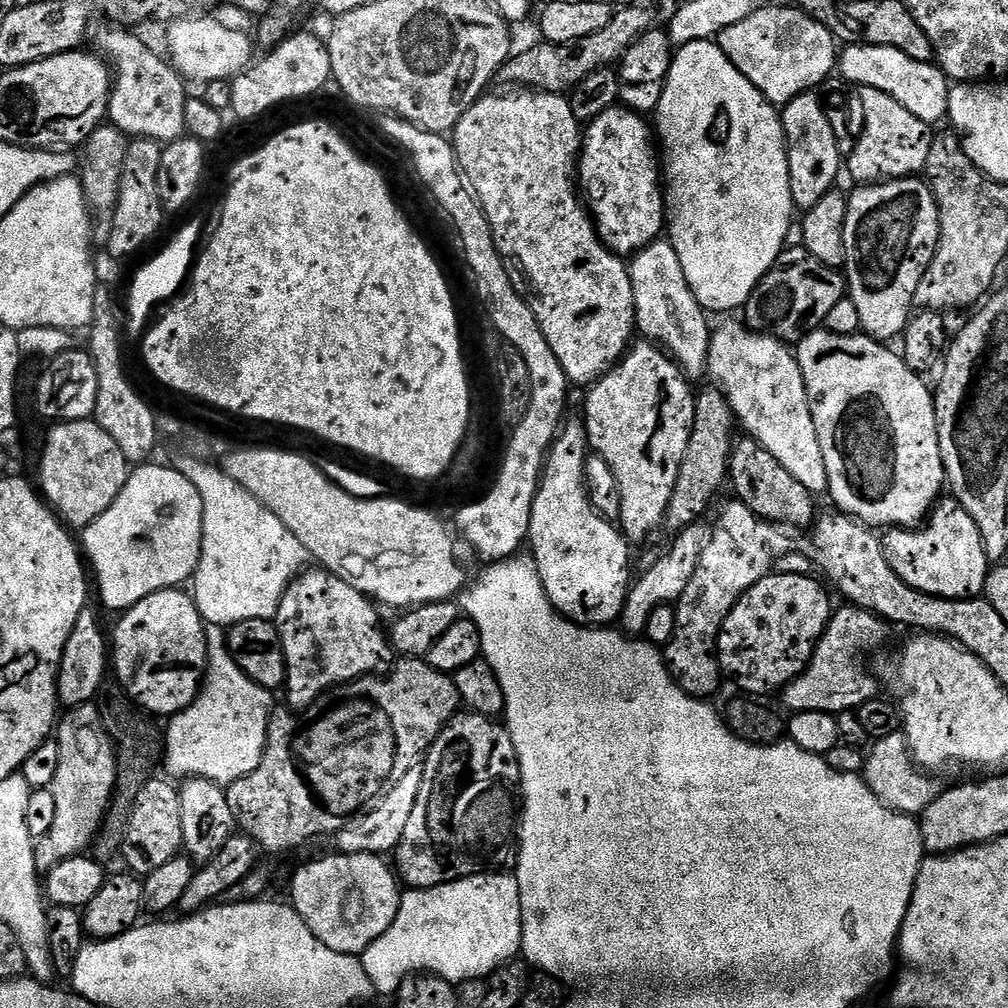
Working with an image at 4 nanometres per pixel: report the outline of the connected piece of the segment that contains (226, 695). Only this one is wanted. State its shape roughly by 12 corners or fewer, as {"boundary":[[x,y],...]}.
{"boundary":[[207,625],[196,701],[167,721],[169,777],[227,786],[262,762],[273,693]]}

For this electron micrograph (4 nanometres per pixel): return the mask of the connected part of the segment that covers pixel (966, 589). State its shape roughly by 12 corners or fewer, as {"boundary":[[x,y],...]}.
{"boundary":[[941,499],[915,530],[885,531],[890,570],[951,600],[984,591],[974,518]]}

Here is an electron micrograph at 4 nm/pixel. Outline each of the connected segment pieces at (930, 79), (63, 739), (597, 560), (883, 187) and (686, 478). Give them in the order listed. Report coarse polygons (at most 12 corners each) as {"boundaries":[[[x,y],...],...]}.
{"boundaries":[[[853,44],[850,83],[890,94],[914,118],[947,117],[950,81],[902,50]],[[95,703],[59,717],[54,826],[36,870],[91,849],[116,791]],[[588,434],[544,461],[527,543],[548,601],[604,628],[628,597],[629,541],[588,501]],[[920,178],[848,196],[846,296],[892,342],[940,237]],[[719,388],[694,426],[663,527],[697,523],[725,487],[738,421]]]}

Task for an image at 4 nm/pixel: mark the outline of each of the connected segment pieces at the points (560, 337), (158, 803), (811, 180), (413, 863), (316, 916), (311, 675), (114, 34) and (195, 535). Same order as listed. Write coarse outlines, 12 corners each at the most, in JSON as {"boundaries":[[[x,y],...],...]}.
{"boundaries":[[[485,94],[450,139],[550,350],[595,384],[633,343],[628,264],[578,195],[564,94]],[[142,786],[122,860],[141,878],[181,855],[180,790]],[[815,91],[783,105],[790,194],[809,212],[842,176]],[[461,711],[422,760],[394,853],[409,889],[518,855],[520,759]],[[331,855],[293,874],[318,942],[360,956],[402,888],[383,855]],[[319,566],[274,623],[286,704],[309,708],[398,656],[372,597]],[[120,28],[96,36],[114,66],[107,119],[167,146],[185,135],[186,81]],[[139,465],[82,532],[108,608],[196,575],[202,498]]]}

